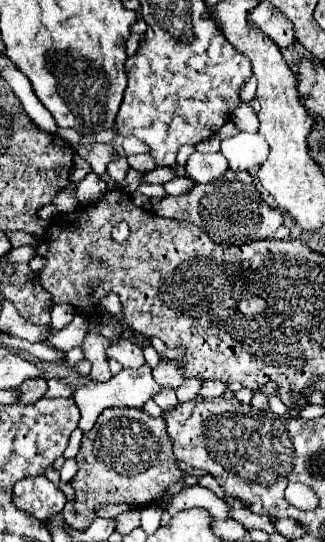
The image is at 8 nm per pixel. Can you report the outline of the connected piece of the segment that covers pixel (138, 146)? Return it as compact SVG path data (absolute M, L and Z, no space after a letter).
M123 139L123 151L125 155L137 155L137 153L147 153L147 143L139 139Z

